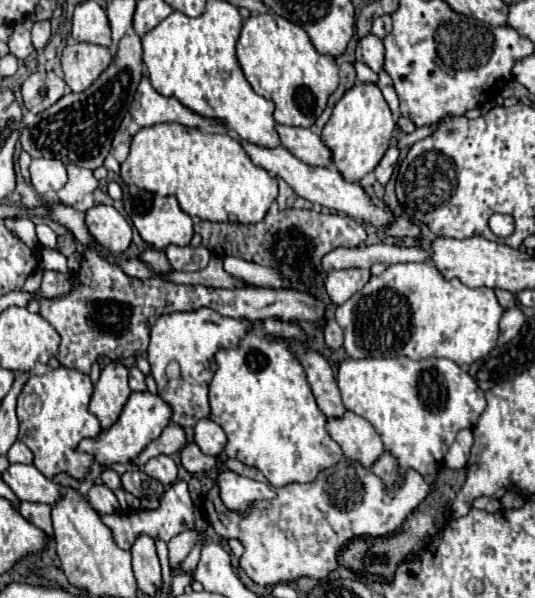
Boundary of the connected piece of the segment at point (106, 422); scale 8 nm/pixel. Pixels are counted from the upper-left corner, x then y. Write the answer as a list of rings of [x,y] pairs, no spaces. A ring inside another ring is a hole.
[[[109,363],[95,383],[95,391],[89,403],[89,411],[99,419],[103,429],[109,429],[119,419],[129,393],[131,389],[127,385],[127,367],[121,363]]]

